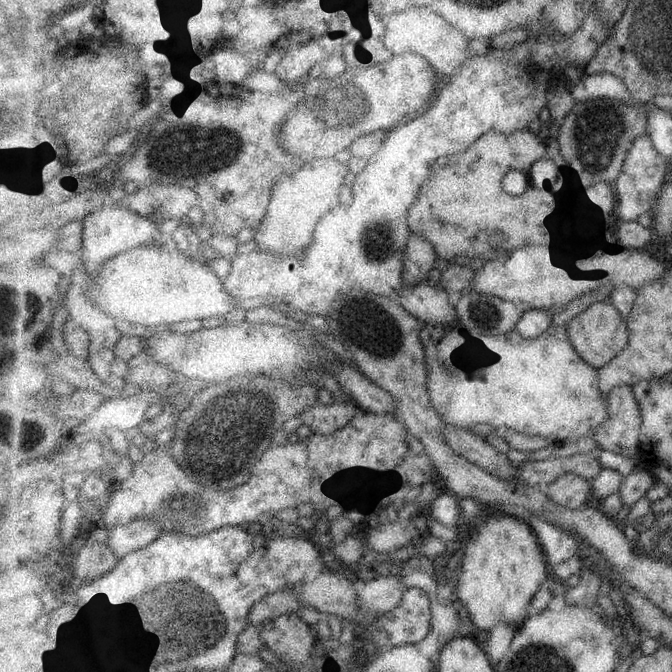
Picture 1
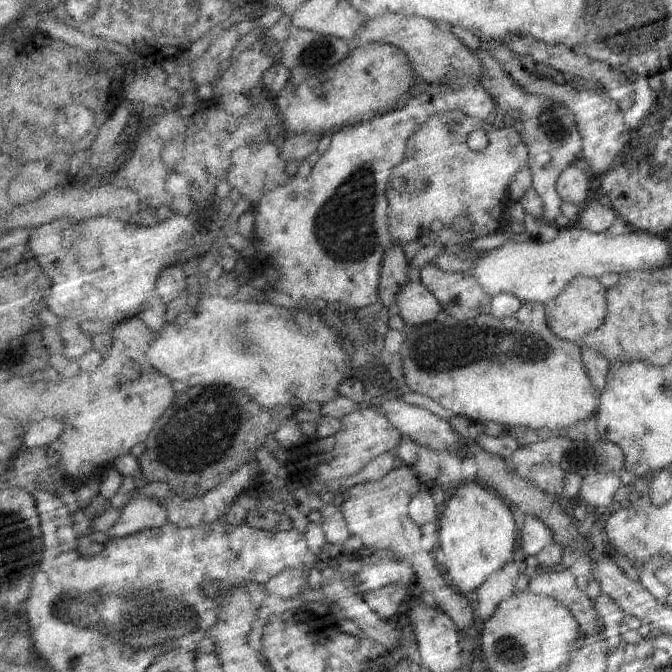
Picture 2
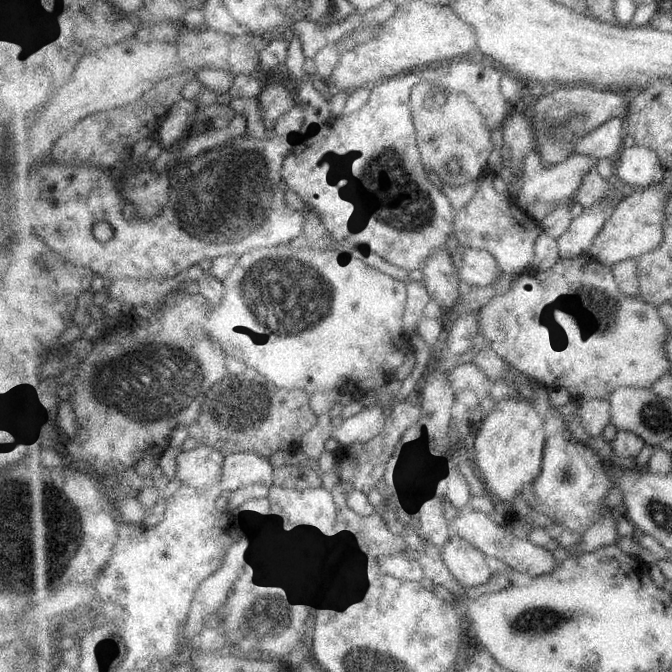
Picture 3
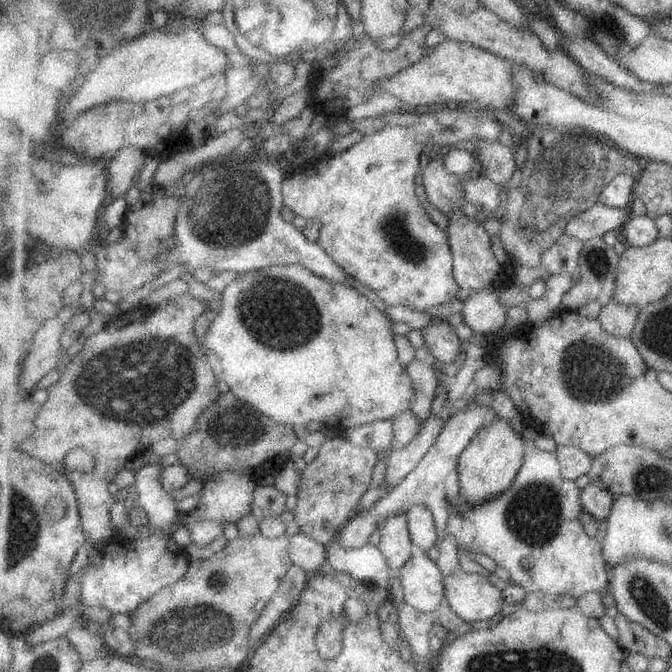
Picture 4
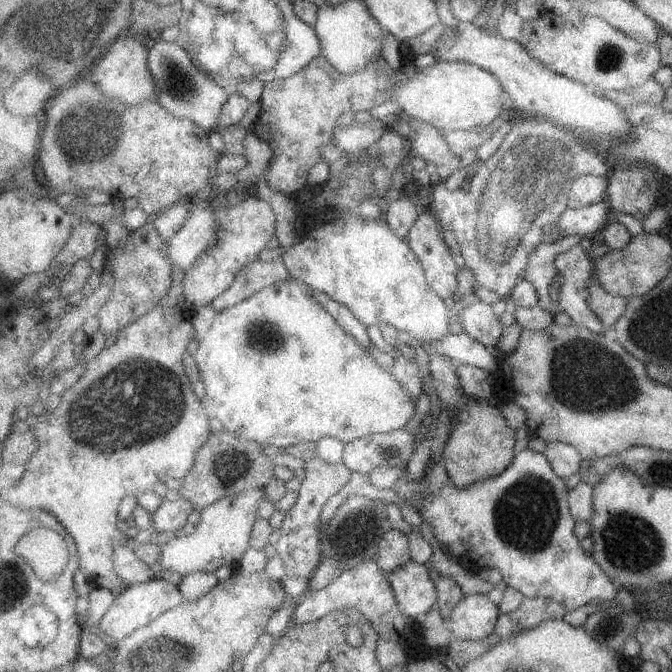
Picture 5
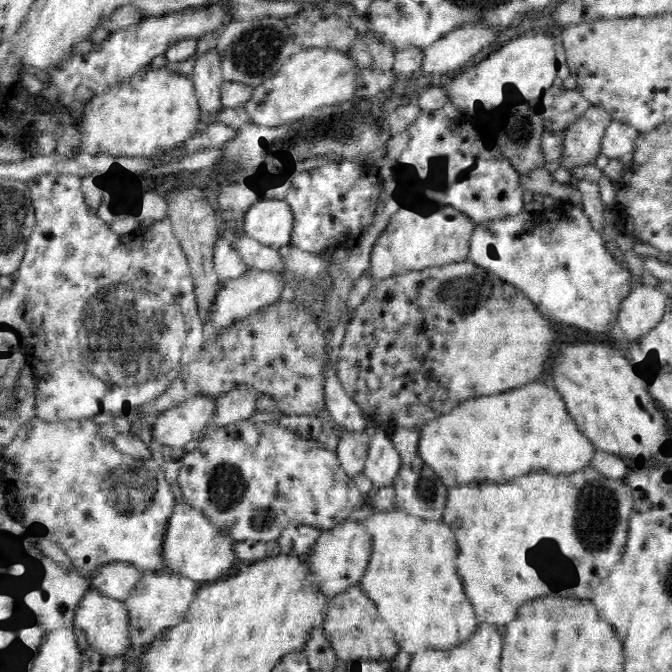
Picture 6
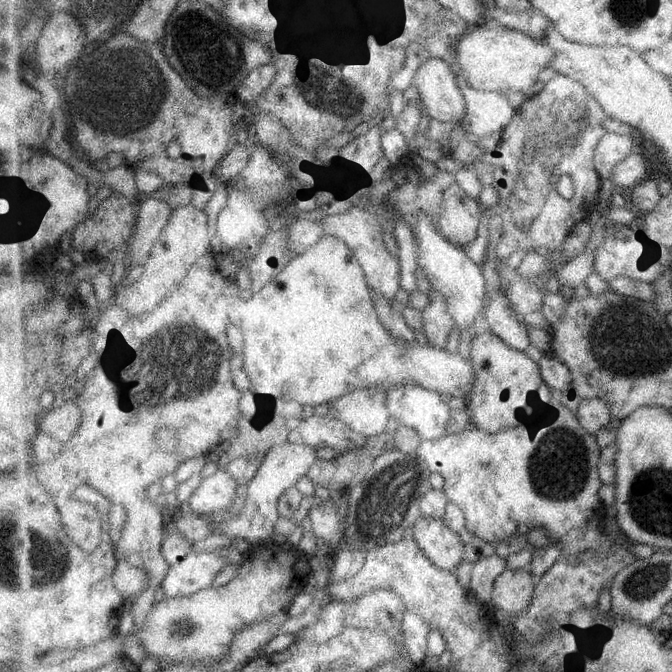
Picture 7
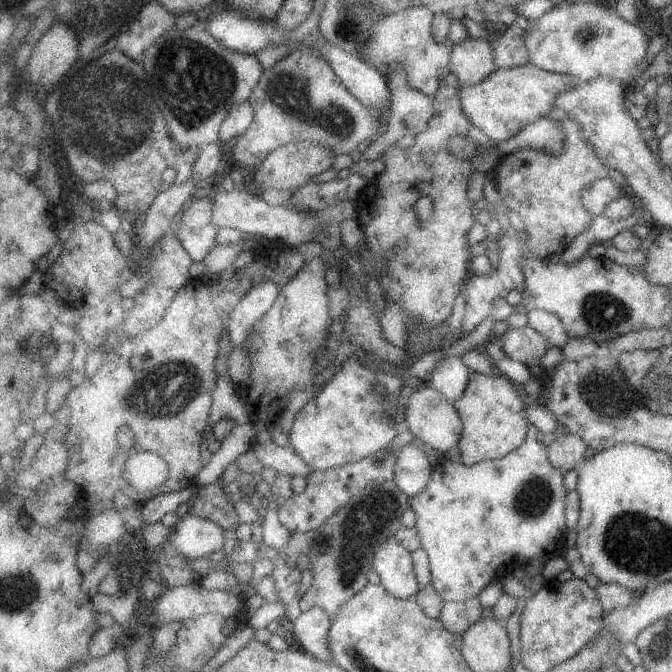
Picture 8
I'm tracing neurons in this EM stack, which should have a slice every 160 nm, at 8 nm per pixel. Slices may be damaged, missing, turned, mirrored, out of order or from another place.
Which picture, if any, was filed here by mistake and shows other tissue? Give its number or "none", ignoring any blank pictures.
6

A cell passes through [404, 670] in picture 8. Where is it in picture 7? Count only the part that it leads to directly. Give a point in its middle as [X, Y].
[480, 652]

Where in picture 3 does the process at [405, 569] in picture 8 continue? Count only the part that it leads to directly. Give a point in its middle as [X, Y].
[468, 565]

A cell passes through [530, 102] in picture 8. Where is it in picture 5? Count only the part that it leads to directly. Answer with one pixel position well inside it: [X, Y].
[453, 96]

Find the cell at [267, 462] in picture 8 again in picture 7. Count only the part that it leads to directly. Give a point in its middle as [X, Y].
[319, 431]

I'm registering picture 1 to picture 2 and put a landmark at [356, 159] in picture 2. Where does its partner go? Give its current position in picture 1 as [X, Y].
[391, 170]

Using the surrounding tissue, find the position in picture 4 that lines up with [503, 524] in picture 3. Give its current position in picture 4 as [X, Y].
[464, 564]

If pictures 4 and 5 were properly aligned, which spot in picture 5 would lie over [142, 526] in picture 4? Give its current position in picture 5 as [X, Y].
[132, 557]

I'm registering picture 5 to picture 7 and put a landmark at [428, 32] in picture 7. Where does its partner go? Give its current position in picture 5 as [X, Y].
[408, 70]

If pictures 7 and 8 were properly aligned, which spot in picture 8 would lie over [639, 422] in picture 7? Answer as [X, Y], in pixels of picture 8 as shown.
[610, 464]

